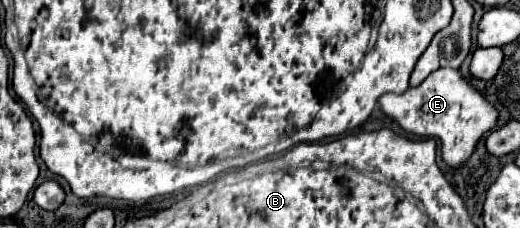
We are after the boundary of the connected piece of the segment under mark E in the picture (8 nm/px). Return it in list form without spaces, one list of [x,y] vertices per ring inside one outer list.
[[[437,69],[433,71],[421,87],[411,87],[401,95],[381,95],[377,101],[379,109],[397,125],[401,125],[407,133],[413,133],[417,137],[429,137],[441,141],[441,157],[443,161],[457,169],[469,161],[473,155],[479,139],[493,131],[499,119],[499,111],[489,99],[475,89],[459,69]]]

